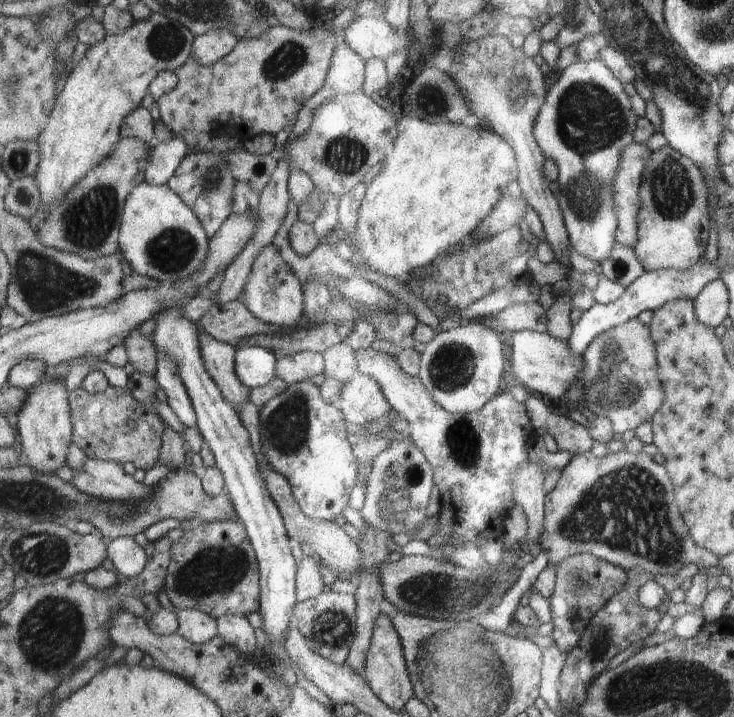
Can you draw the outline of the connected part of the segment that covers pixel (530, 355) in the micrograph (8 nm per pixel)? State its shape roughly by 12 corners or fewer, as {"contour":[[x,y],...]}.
{"contour":[[516,331],[518,382],[554,404],[582,371],[582,356],[548,332]]}

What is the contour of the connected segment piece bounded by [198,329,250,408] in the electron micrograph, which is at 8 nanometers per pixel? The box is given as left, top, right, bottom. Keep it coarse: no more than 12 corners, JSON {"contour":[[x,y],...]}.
{"contour":[[198,330],[203,365],[235,408],[249,388],[235,373],[232,345]]}

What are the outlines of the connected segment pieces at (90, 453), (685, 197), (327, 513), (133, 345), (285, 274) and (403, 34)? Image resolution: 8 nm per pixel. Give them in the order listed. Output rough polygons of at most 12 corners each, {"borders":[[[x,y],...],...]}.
{"borders":[[[127,386],[72,390],[87,458],[158,464],[162,420]],[[668,143],[649,154],[637,243],[645,271],[704,254],[708,188]],[[311,379],[261,410],[265,463],[334,521],[359,478],[337,406]],[[138,328],[127,336],[127,360],[154,377],[157,356],[151,336]],[[276,245],[254,259],[240,300],[258,319],[293,328],[301,281]],[[357,17],[341,31],[365,61],[408,48],[410,31],[383,17]]]}

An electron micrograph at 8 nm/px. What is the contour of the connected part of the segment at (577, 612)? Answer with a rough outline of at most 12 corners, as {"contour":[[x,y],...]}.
{"contour":[[590,553],[555,568],[550,642],[568,654],[589,620],[627,583]]}

